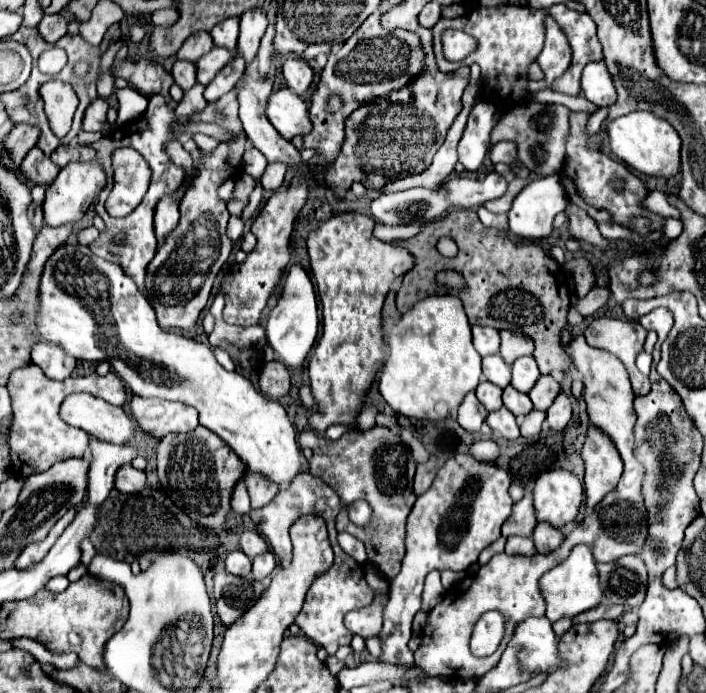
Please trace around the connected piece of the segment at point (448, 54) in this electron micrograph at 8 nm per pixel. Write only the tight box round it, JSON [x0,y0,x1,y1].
[442,29,478,61]

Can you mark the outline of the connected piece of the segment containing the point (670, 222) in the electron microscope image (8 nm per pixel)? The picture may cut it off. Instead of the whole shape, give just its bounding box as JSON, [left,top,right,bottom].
[658,217,682,239]

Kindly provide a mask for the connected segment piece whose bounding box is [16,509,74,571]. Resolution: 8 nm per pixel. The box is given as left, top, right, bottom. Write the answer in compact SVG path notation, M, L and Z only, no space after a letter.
M68 509L66 515L52 527L52 531L48 533L48 537L46 537L44 541L28 545L28 547L20 553L20 557L18 557L18 561L16 561L16 569L22 571L22 569L28 569L28 567L40 563L40 561L46 557L46 553L50 551L50 547L56 543L56 539L62 535L62 531L68 527L68 523L72 523L72 513L74 513L74 509Z

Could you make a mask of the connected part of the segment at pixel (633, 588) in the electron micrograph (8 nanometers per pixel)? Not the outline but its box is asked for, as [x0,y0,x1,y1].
[598,555,646,607]

